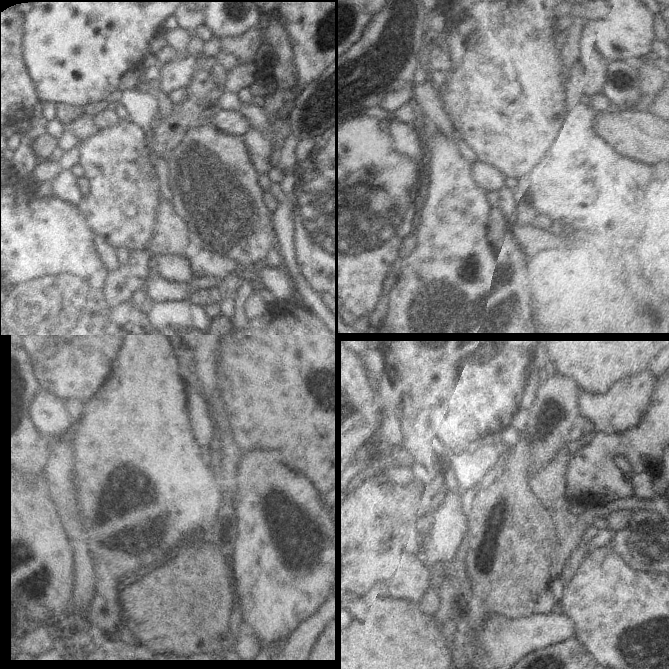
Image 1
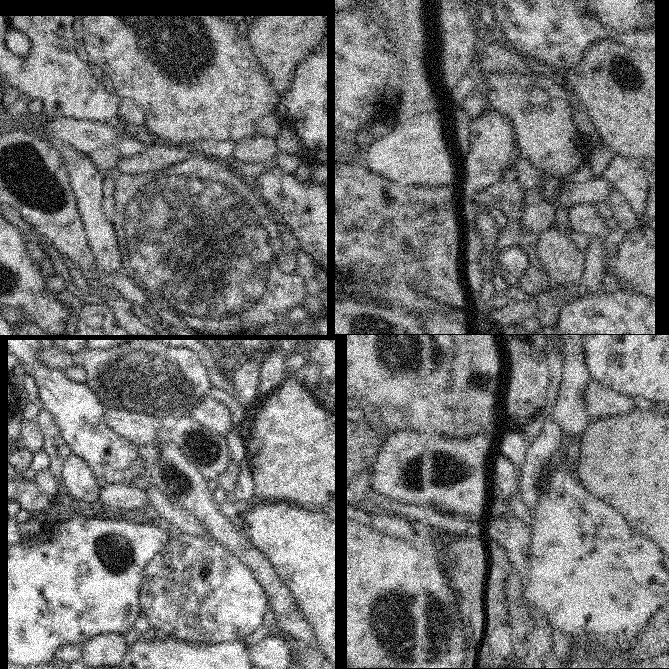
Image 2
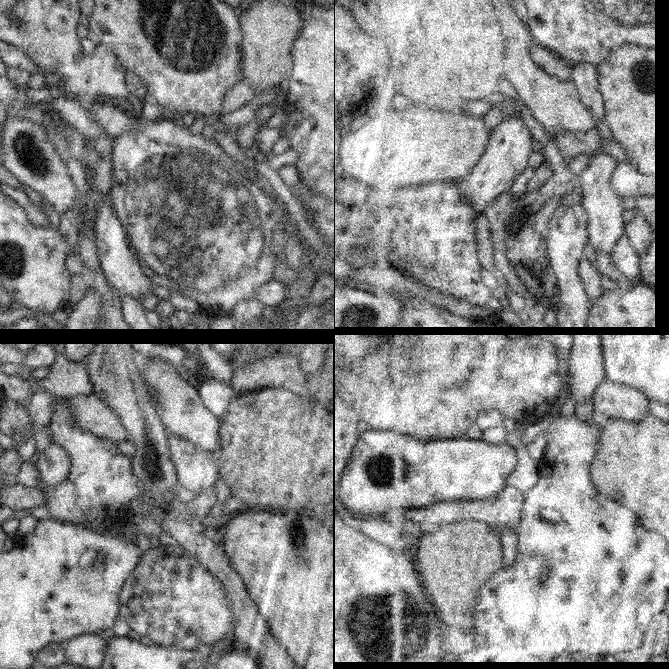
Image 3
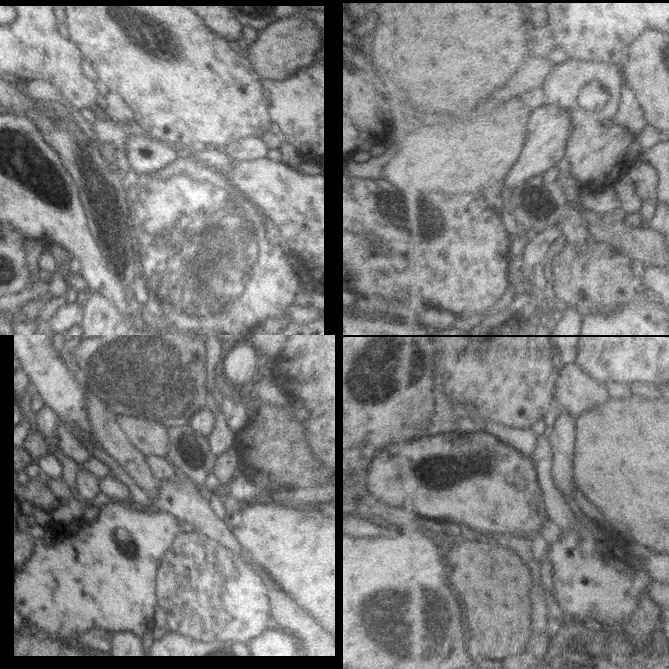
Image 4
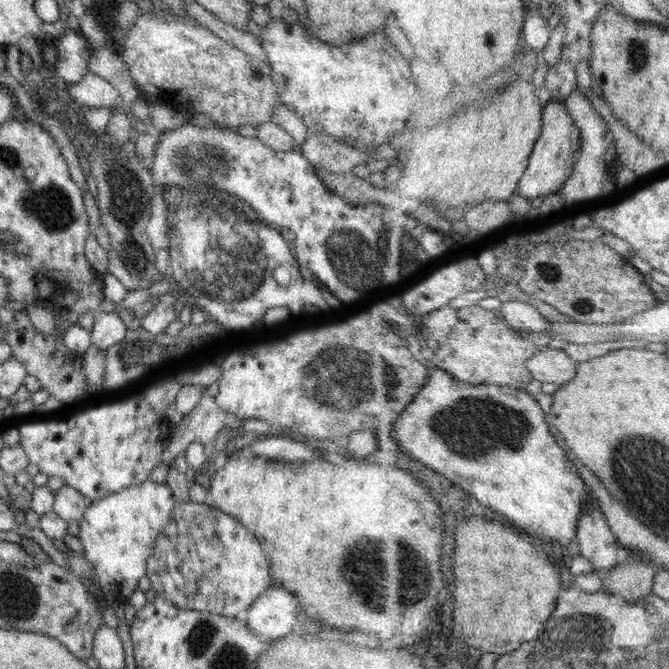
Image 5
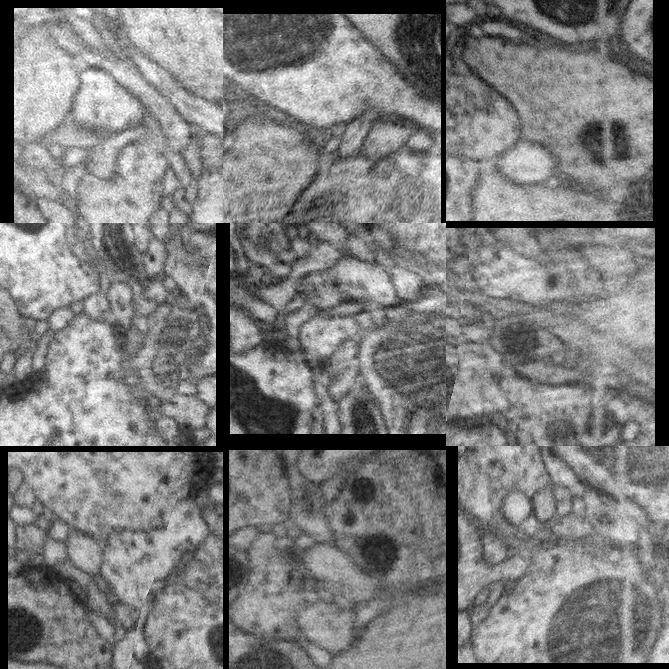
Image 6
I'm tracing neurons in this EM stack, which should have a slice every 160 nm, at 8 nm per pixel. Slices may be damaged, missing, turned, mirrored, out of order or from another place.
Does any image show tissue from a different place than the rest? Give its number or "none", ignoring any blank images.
none

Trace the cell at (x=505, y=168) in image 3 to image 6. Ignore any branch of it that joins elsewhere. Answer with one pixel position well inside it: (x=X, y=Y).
(x=105, y=106)

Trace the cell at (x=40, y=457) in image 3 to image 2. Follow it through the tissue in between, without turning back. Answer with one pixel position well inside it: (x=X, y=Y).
(x=80, y=482)

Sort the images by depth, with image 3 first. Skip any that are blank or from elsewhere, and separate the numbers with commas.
3, 2, 4, 1, 5, 6

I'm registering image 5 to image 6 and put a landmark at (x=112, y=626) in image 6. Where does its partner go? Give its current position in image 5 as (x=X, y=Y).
(x=106, y=592)

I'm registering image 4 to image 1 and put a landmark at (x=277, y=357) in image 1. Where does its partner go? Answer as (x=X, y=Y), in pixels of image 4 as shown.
(x=319, y=408)

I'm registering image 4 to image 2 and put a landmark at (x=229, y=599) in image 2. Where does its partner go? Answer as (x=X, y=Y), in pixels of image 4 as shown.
(x=222, y=602)

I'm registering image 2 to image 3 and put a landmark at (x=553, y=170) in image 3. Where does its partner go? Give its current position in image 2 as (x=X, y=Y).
(x=538, y=177)

